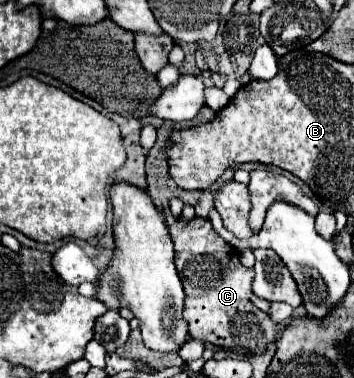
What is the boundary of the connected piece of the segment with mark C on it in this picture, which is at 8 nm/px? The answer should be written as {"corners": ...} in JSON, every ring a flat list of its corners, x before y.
{"corners":[[166,214,166,220,176,250,176,270,186,292,184,320,188,322,190,336,238,356,256,356,266,352,268,344,276,342,278,324,248,298,252,296,250,284,254,280,254,270,240,264,238,250,214,232,210,220,194,218,180,228,180,220,174,220,170,214]]}

